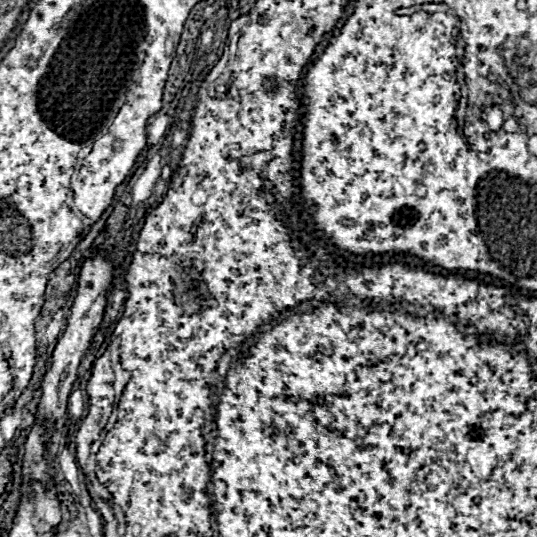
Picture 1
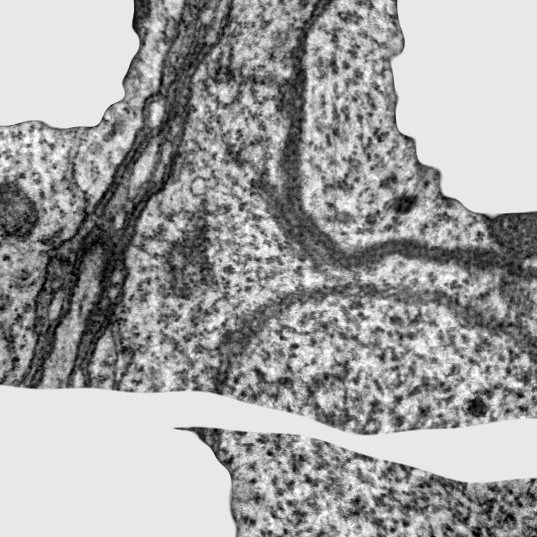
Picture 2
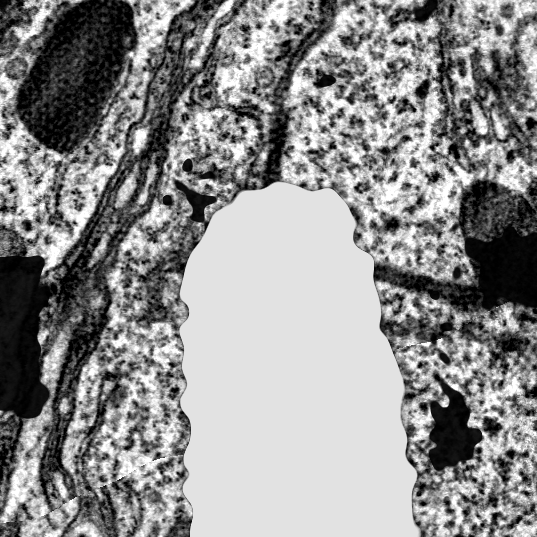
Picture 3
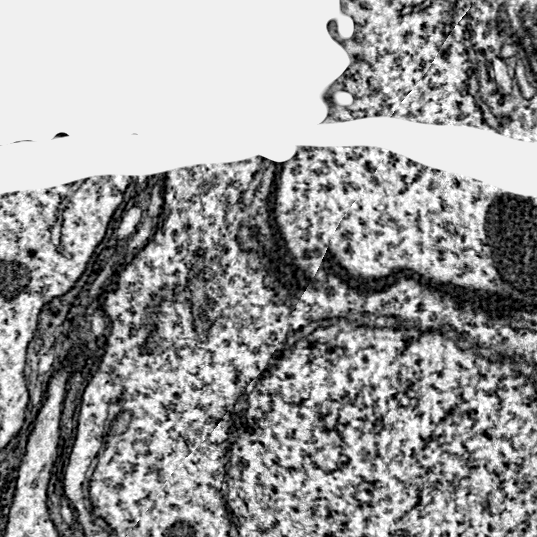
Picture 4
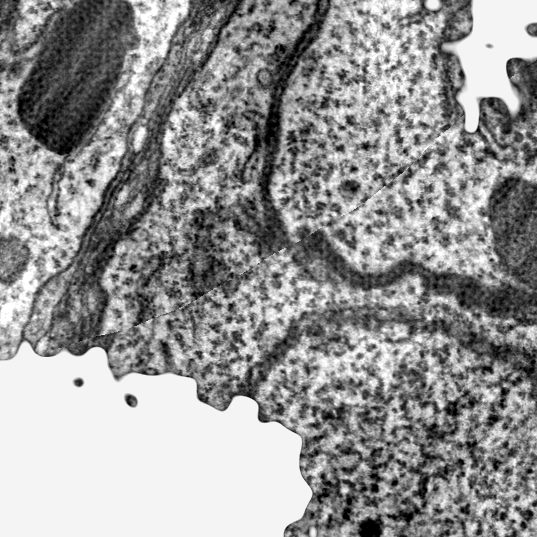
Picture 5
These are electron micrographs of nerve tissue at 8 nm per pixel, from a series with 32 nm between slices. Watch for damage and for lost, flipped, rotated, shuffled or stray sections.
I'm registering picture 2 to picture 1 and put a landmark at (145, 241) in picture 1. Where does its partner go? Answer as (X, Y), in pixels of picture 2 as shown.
(146, 225)

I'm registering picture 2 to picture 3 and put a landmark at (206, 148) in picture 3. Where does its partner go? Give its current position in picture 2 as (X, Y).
(221, 128)

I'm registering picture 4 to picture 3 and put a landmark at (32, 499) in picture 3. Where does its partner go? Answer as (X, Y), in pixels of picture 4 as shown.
(37, 527)

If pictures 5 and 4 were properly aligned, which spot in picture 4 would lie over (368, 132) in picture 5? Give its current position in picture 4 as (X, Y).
(372, 152)

